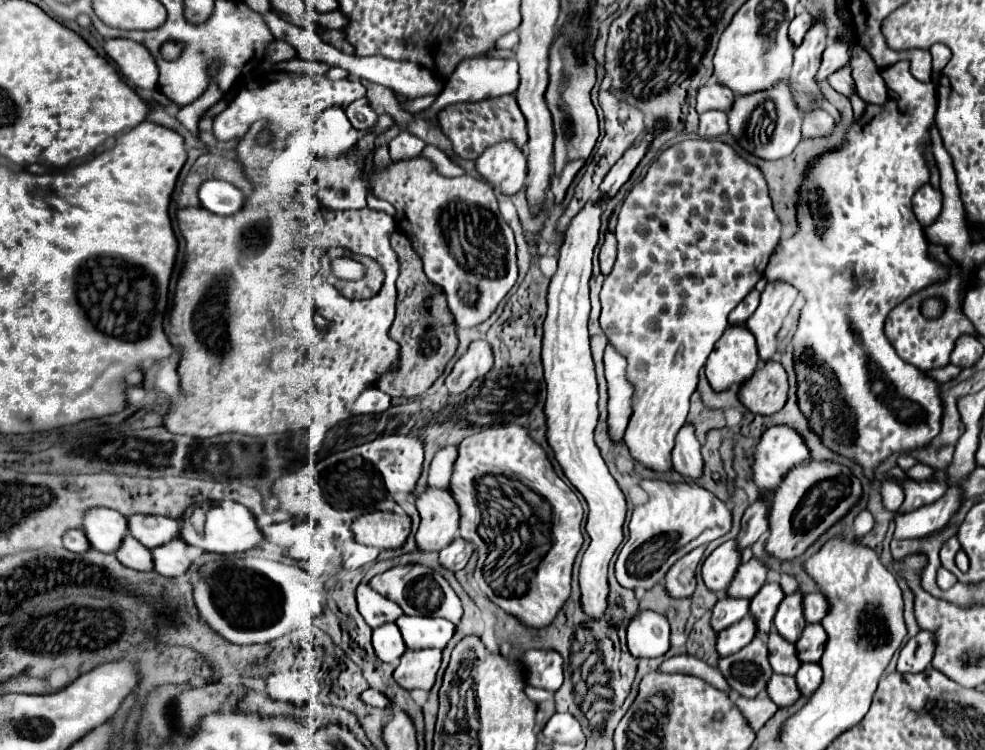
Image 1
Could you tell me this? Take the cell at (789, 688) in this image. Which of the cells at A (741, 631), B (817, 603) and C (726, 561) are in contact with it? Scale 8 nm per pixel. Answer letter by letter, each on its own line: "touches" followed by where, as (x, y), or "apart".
A: apart
B: apart
C: apart

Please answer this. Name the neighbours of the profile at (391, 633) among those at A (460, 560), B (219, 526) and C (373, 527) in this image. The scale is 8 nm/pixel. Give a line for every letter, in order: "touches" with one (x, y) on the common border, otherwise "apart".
A: apart
B: apart
C: apart

